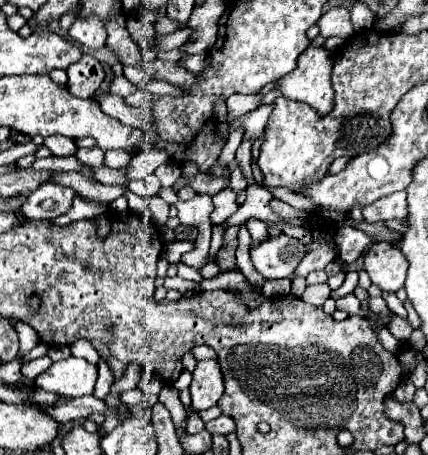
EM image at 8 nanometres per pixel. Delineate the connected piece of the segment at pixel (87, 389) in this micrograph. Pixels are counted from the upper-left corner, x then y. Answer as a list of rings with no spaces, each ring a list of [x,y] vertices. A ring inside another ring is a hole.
[[[64,359],[52,363],[52,367],[36,377],[36,385],[66,397],[82,397],[94,391],[94,383],[98,379],[98,367],[84,359]]]

